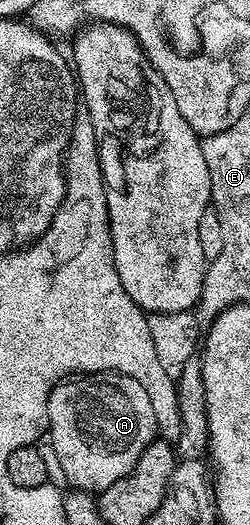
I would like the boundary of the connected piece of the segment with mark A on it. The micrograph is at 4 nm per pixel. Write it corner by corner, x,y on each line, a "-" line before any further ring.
86,373
81,377
71,377
58,384
54,388
54,392
50,395
48,401
48,417
50,418
50,426
48,432
52,437
53,448
56,449
56,461
59,462
63,470
65,482
71,488
80,491
89,491
91,493
101,493
104,489
108,489
108,485
116,485
116,481
120,481
127,473
134,470
134,466
140,461
140,457
146,452
146,446
153,443
156,438
157,421
153,416
153,409
147,393
138,381
134,381
131,377
120,375
117,373

